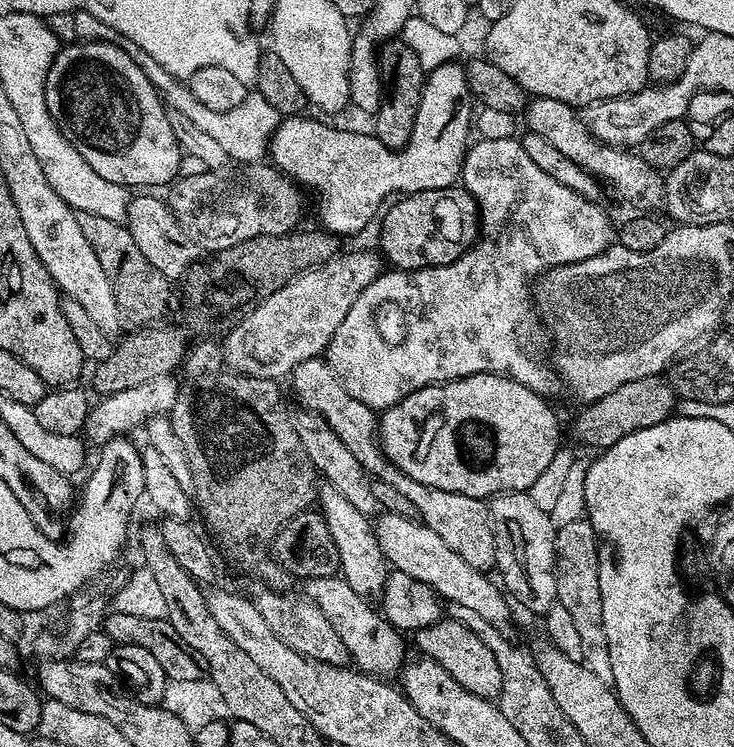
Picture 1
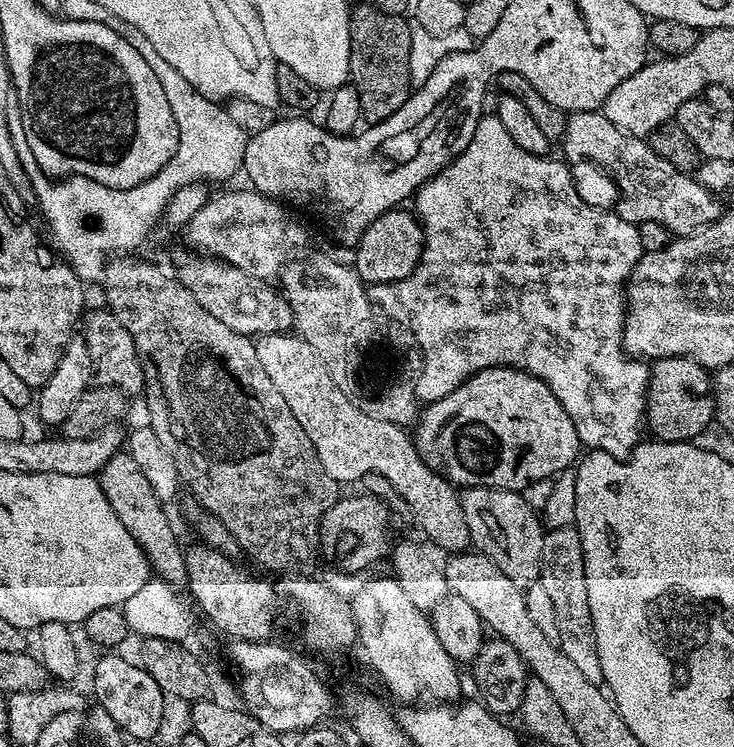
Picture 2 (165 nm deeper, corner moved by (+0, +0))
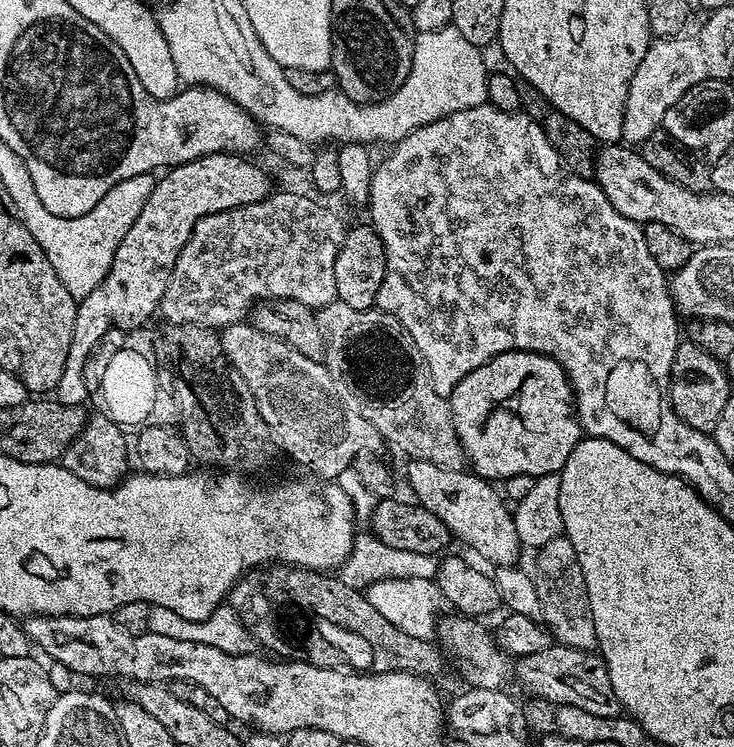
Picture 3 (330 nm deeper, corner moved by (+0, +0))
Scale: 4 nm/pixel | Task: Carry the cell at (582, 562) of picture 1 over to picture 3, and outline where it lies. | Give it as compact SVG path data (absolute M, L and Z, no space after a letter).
M563 534L558 538L550 538L546 546L535 549L534 556L534 579L538 590L540 614L555 643L565 644L583 652L593 651L597 647L594 614L590 610L586 578L582 578L582 565L578 563L574 542L570 542L570 538Z

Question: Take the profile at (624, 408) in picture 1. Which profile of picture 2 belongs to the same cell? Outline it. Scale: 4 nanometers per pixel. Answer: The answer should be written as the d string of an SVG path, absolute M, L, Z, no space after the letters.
M662 356L651 365L648 373L648 410L646 428L658 440L670 442L695 441L714 424L715 398L712 396L713 377L685 356Z

